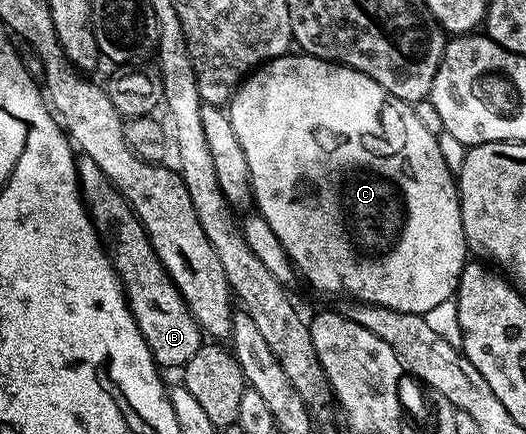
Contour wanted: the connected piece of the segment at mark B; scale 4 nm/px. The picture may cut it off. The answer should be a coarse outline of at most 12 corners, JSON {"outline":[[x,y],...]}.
{"outline":[[77,157],[129,310],[162,370],[201,349],[201,324],[124,195]]}

